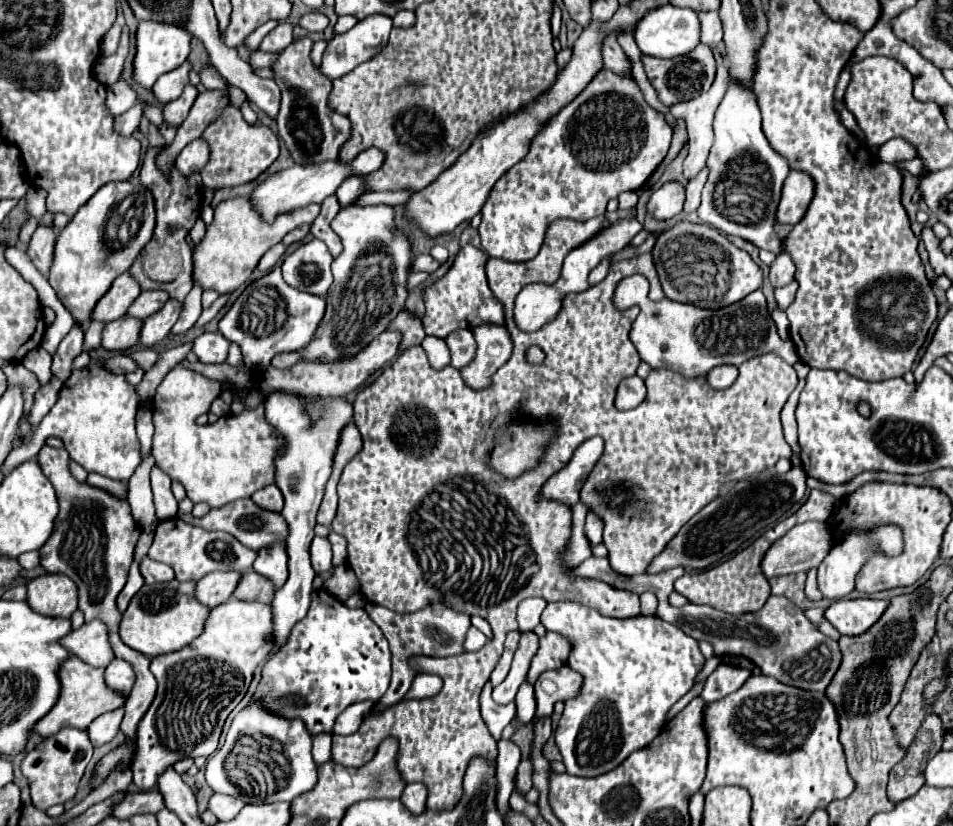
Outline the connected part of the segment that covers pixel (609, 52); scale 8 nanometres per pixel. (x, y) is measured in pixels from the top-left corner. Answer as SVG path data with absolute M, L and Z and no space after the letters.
M610 34L610 38L606 38L606 42L602 42L602 62L604 68L618 72L618 74L630 74L630 62L624 54L624 50L620 48L620 44L616 42L616 36Z

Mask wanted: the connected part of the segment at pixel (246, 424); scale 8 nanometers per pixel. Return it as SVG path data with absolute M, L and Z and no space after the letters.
M178 364L164 376L152 400L152 422L156 428L152 456L156 460L156 466L172 480L182 482L192 502L206 502L212 508L240 498L250 498L256 490L264 488L266 484L272 484L274 454L284 446L282 436L276 434L274 428L270 428L270 424L264 420L262 406L258 406L252 412L244 410L240 416L232 416L232 414L222 416L216 424L210 424L210 426L198 426L196 418L209 411L211 403L219 393L221 393L221 384L218 381L208 379Z

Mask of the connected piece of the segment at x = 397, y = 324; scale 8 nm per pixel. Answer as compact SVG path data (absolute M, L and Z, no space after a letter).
M402 308L398 312L398 318L394 318L394 322L390 322L390 326L386 330L394 330L394 332L400 332L402 340L398 344L398 352L404 352L408 350L410 346L416 346L424 340L424 326L422 326L422 320L418 314L414 312L408 312L406 308Z

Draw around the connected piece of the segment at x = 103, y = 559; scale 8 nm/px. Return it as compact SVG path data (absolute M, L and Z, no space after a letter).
M44 444L40 448L36 460L38 460L42 472L46 474L46 478L52 482L56 496L58 496L58 504L60 504L60 512L54 522L54 532L46 540L46 546L42 546L38 550L40 566L47 573L66 574L76 582L78 610L82 610L84 620L90 622L90 620L98 618L98 620L106 622L106 628L110 630L110 646L114 650L114 656L126 658L126 662L130 662L134 666L136 684L134 684L130 696L126 698L126 704L124 704L126 714L122 720L122 730L124 730L126 738L134 738L136 724L140 722L140 718L148 710L150 702L154 700L156 678L152 676L152 672L148 668L150 660L144 654L126 646L118 636L118 624L120 624L122 616L116 608L116 596L120 594L120 590L126 584L128 568L132 564L132 554L134 554L134 548L136 548L136 542L138 542L142 530L136 524L136 520L132 518L130 504L126 500L116 498L102 488L82 484L70 474L68 452L64 448L56 450L56 448L50 448L48 444Z

